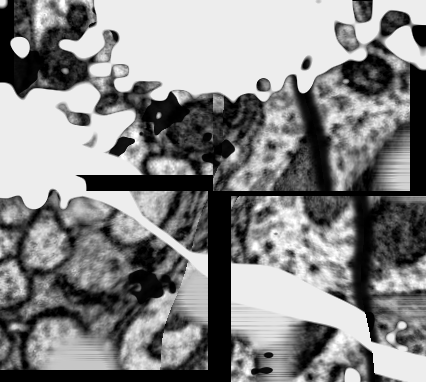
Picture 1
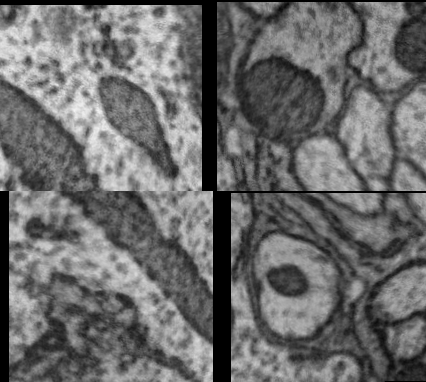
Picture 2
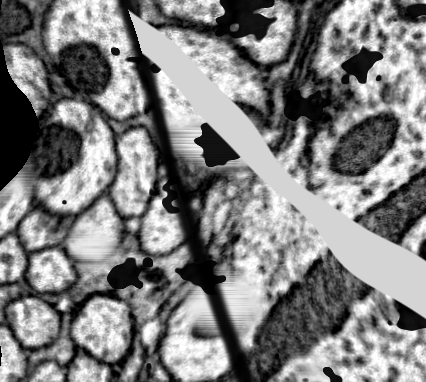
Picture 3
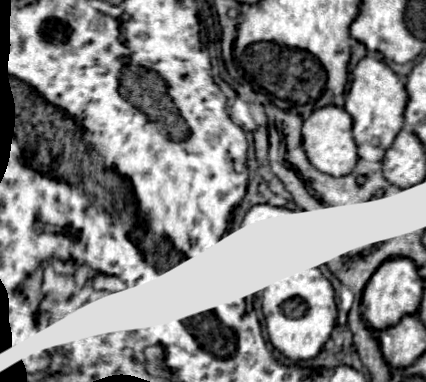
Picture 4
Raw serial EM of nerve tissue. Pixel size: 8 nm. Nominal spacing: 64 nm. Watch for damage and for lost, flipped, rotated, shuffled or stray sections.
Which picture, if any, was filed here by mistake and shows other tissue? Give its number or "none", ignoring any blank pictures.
none

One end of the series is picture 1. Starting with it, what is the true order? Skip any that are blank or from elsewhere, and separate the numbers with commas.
1, 4, 2, 3

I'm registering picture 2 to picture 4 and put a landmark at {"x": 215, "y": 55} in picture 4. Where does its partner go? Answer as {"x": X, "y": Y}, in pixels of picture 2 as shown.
{"x": 221, "y": 73}

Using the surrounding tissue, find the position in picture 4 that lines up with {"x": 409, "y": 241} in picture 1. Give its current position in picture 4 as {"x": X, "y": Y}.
{"x": 41, "y": 164}

